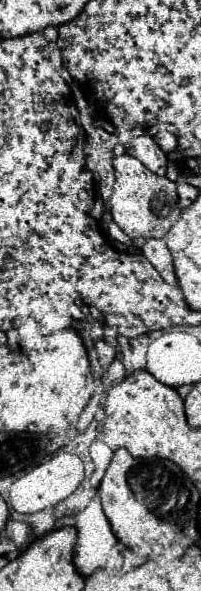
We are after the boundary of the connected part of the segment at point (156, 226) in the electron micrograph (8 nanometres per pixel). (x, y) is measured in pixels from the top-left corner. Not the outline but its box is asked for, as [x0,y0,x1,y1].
[110,153,182,239]

